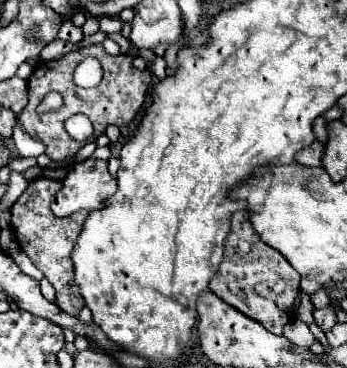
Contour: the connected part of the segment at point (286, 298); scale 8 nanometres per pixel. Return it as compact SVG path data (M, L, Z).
M235 211L231 215L231 231L225 239L225 255L217 273L209 281L209 289L227 305L235 307L249 319L259 321L275 335L281 335L283 325L291 321L295 299L301 293L299 273L291 269L281 253L275 253L275 249L263 245L263 241L255 237L255 231L247 221L247 211Z

